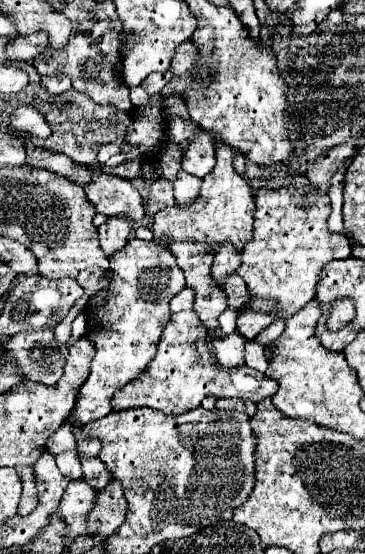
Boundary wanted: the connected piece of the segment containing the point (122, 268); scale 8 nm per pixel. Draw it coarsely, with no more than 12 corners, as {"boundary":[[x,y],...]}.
{"boundary":[[131,239],[85,309],[97,355],[73,423],[111,413],[155,357],[185,287],[175,255]]}

